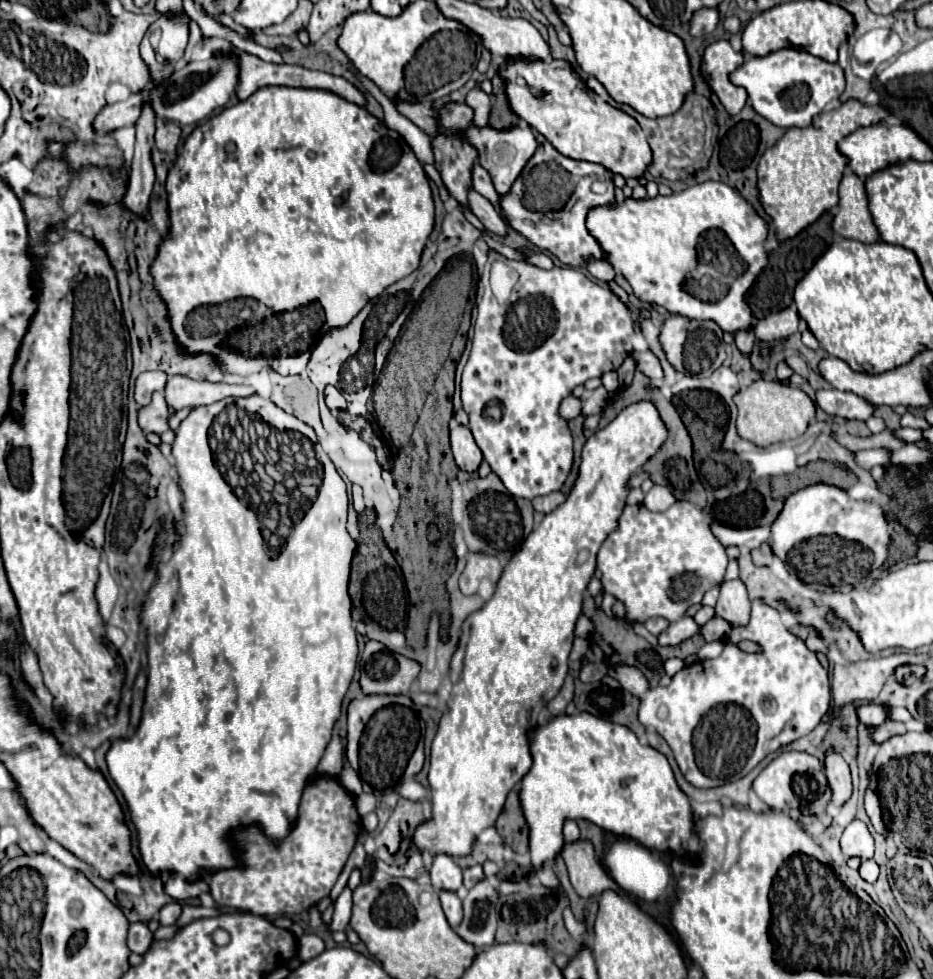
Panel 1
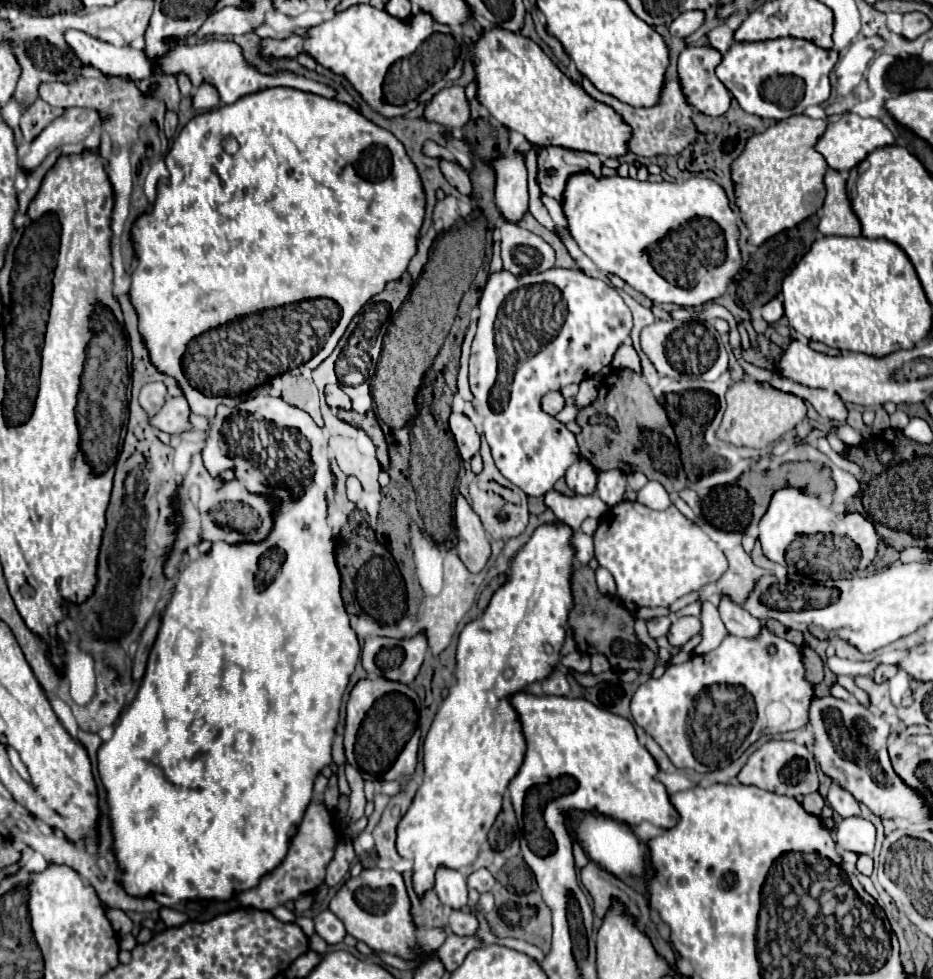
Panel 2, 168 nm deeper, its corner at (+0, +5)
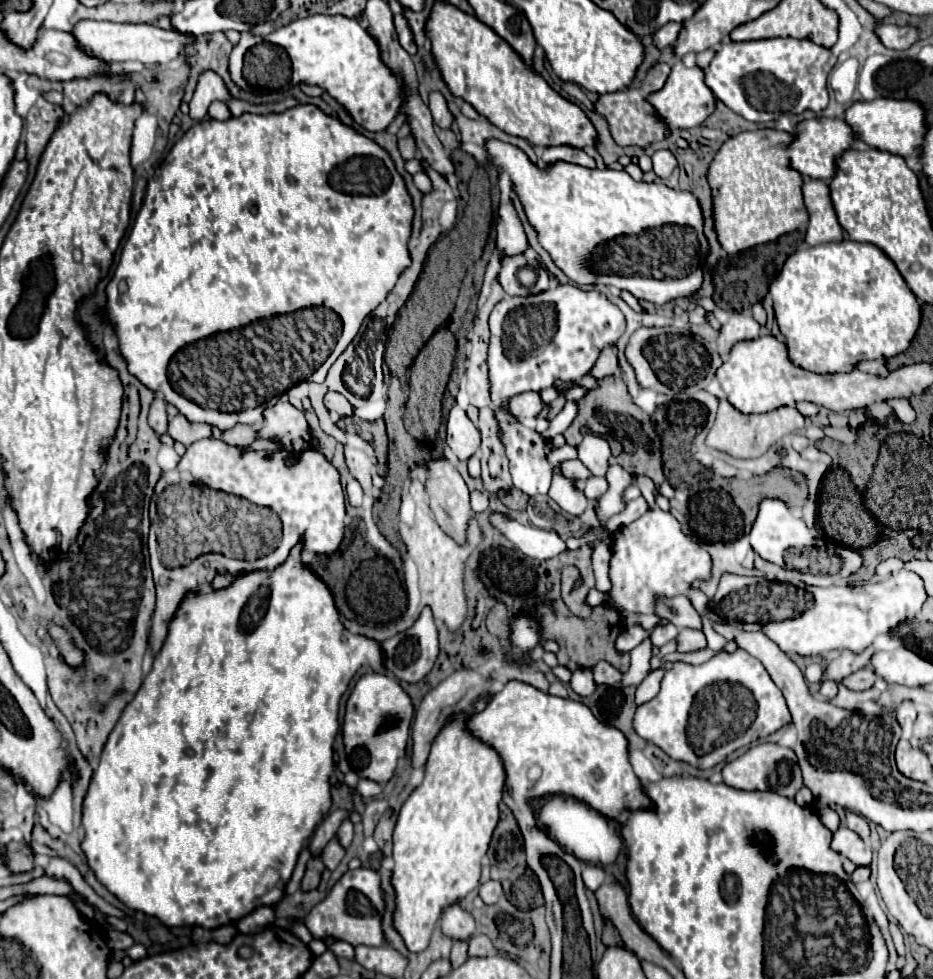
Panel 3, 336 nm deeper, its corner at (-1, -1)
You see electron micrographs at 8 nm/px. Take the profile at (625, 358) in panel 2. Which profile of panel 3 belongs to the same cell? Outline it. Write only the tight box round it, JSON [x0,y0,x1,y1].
[589,346,619,378]

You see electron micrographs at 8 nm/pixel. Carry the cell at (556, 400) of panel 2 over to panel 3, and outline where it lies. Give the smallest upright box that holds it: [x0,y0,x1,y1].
[507,392,543,422]

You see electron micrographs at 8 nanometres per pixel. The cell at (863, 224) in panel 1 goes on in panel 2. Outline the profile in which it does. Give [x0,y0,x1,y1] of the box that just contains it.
[818,168,862,236]

